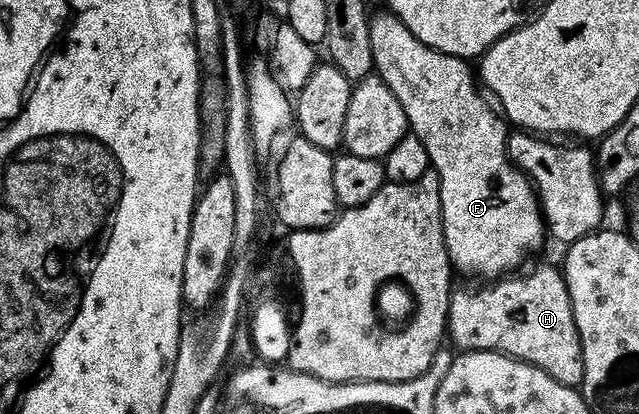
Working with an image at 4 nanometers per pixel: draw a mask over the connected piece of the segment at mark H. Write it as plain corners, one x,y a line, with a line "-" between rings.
537,264
530,272
517,275
509,274
481,286
485,288
461,288
458,292
456,289
450,295
447,336
453,339
452,347
467,352
501,352
504,356
514,356
543,370
555,378
555,382
577,388
583,378
583,350
562,269

